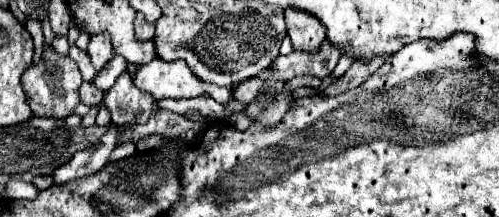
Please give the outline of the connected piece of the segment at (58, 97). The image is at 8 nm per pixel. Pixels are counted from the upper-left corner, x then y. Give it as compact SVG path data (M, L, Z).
M44 47L42 61L38 65L32 65L30 69L26 69L24 77L22 77L22 89L26 93L32 113L36 117L64 119L64 117L72 115L80 103L80 97L78 97L80 83L82 83L82 77L80 77L76 63L68 57L58 57L52 49L46 49L46 47Z

